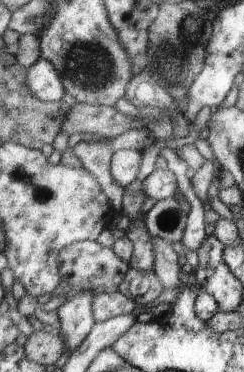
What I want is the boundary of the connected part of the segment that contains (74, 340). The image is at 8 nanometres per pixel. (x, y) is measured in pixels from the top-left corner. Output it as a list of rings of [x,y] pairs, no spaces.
[[[85,290],[63,303],[55,311],[59,315],[61,328],[59,337],[64,341],[64,349],[75,352],[86,341],[97,322],[92,312],[92,299],[95,292]]]

